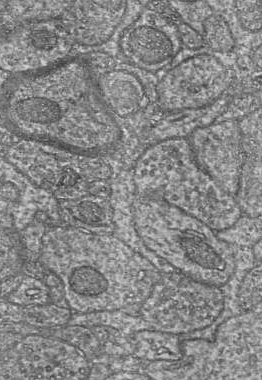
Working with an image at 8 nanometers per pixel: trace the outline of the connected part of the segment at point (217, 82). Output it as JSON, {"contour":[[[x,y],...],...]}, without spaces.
{"contour":[[[200,54],[160,74],[158,109],[169,113],[186,108],[204,107],[216,100],[231,84],[235,70],[224,66],[215,56]]]}

